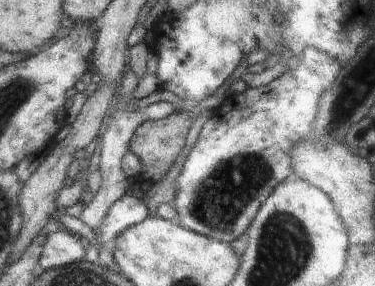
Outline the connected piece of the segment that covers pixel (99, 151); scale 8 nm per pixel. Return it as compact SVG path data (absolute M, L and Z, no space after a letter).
M127 70L127 73L123 75L122 83L123 94L121 100L119 101L115 112L113 112L109 117L107 117L104 126L107 127L103 137L101 137L101 143L95 150L96 160L100 164L101 173L101 187L99 191L94 194L93 199L86 204L85 209L82 211L79 219L86 223L97 232L102 223L104 222L105 216L108 214L109 208L118 200L121 199L126 194L127 190L127 176L124 174L122 168L122 159L125 153L130 150L130 139L133 137L135 130L139 127L145 120L160 120L171 115L175 111L173 105L170 102L162 101L158 103L151 104L147 107L141 107L135 112L127 112L127 106L135 103L135 98L133 97L133 92L135 91L138 84L138 79L131 70Z

